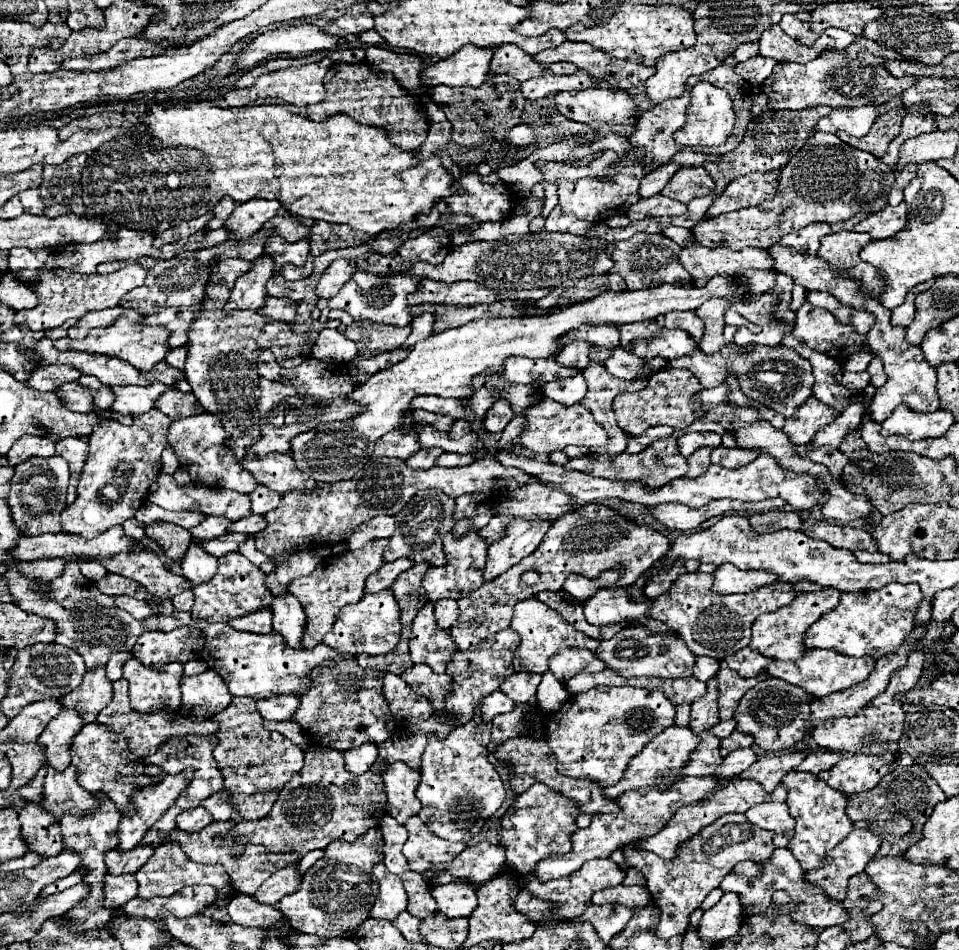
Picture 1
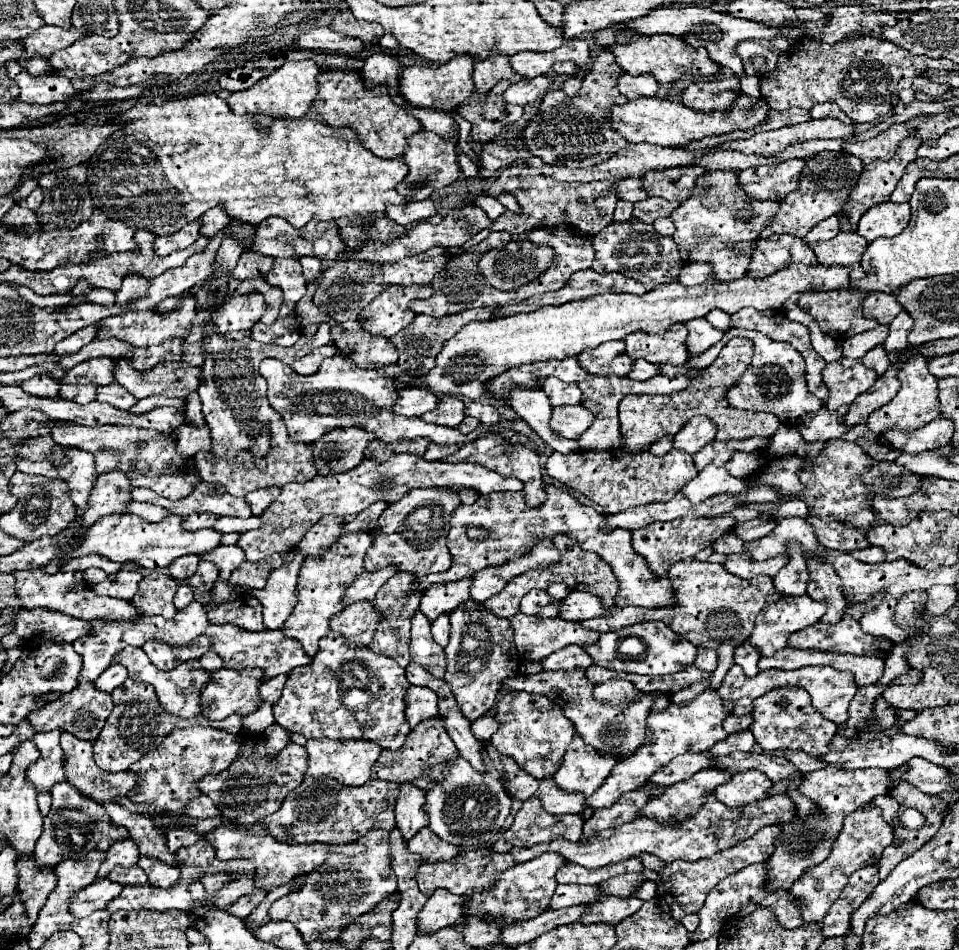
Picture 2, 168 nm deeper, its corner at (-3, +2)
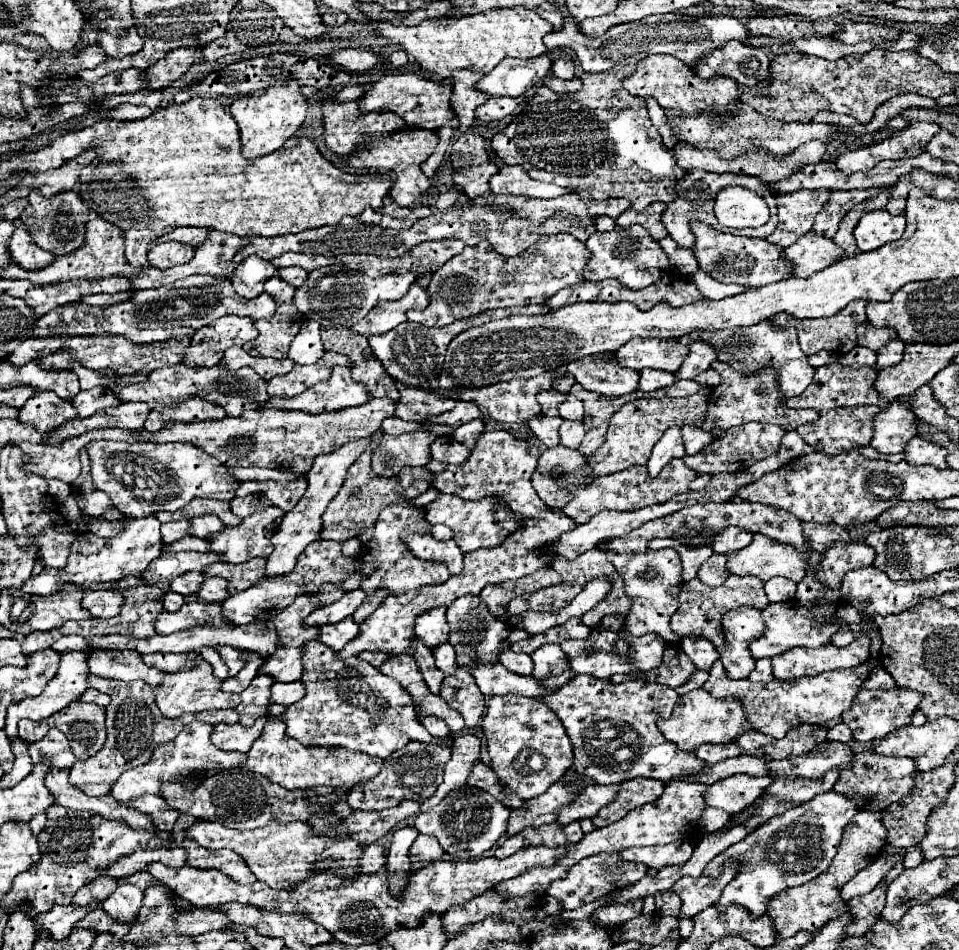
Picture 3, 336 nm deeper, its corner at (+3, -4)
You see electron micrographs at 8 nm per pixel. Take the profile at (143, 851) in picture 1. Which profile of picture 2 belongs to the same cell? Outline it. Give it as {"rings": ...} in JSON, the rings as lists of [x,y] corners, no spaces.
{"rings":[[[114,867],[114,871],[108,875],[108,879],[114,883],[120,883],[120,885],[146,885],[148,883],[148,875],[138,867],[130,867],[130,869]]]}

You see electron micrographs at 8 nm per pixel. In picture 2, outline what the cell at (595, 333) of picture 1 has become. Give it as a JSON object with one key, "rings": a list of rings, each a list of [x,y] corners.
{"rings":[[[624,341],[602,343],[594,351],[584,351],[580,365],[592,375],[618,375],[626,377],[632,371],[632,359],[624,351]]]}

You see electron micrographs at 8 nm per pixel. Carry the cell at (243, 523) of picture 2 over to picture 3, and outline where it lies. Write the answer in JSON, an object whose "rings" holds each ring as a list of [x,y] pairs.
{"rings":[[[216,515],[194,517],[194,519],[190,519],[190,523],[192,523],[190,535],[202,537],[202,539],[208,539],[212,533],[218,533],[218,529],[224,529],[224,523]]]}

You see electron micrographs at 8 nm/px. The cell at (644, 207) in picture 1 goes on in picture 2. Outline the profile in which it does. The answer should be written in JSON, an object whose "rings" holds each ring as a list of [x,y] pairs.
{"rings":[[[648,197],[644,201],[634,203],[634,217],[644,223],[654,223],[658,217],[670,217],[670,213],[678,207],[678,201],[666,201],[662,197]]]}

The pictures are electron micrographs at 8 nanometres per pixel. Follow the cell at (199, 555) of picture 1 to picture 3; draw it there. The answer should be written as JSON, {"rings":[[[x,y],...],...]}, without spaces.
{"rings":[[[204,577],[200,591],[196,593],[196,599],[204,601],[204,603],[222,603],[228,593],[226,593],[226,579],[220,577]]]}

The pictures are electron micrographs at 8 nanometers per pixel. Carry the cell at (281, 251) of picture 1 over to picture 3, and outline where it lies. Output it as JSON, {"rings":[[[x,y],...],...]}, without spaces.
{"rings":[[[270,277],[264,283],[264,291],[270,293],[276,301],[276,310],[271,319],[256,321],[260,335],[242,347],[254,357],[274,357],[282,359],[288,355],[288,347],[302,327],[302,317],[294,305],[296,287],[288,285],[280,277]]]}

